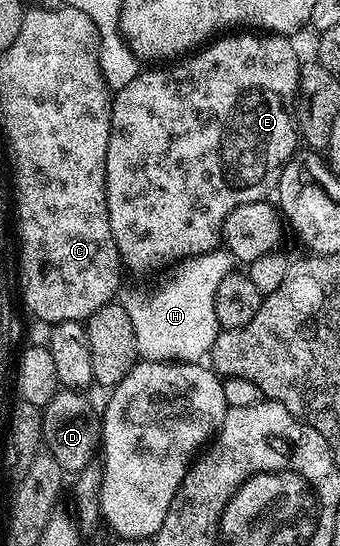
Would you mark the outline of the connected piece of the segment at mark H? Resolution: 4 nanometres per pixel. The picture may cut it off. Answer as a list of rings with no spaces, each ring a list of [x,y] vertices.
[[[217,250],[181,259],[175,265],[172,276],[161,282],[160,288],[136,288],[133,292],[125,291],[122,303],[126,314],[130,314],[130,322],[134,322],[134,338],[136,350],[141,361],[163,360],[165,362],[200,362],[211,353],[217,332],[221,326],[214,314],[214,298],[218,290],[218,282],[233,271],[234,261],[227,250]]]

